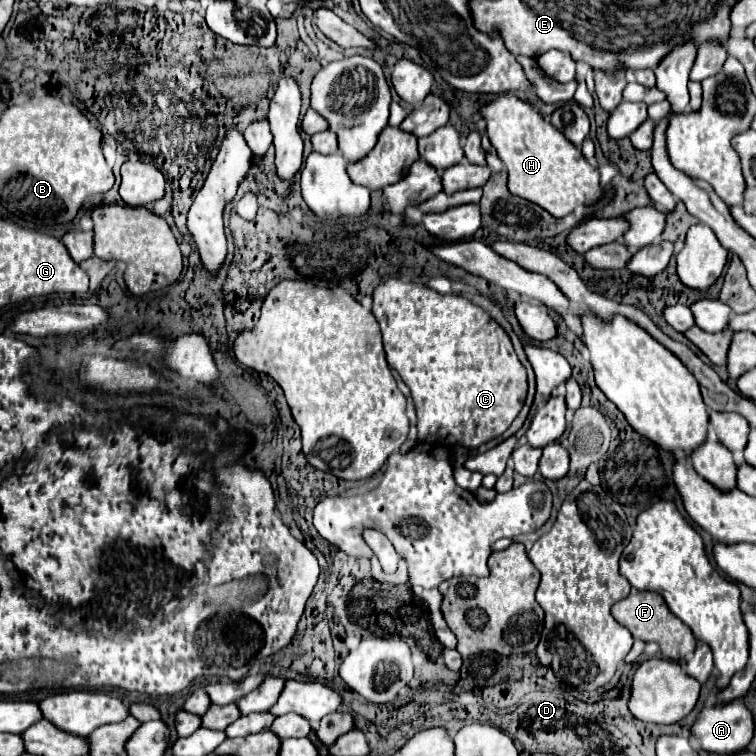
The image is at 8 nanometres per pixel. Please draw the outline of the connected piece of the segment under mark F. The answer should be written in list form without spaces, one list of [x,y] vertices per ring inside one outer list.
[[[631,592],[627,598],[623,598],[621,602],[617,602],[611,608],[611,614],[619,624],[629,628],[629,632],[635,638],[639,638],[643,642],[657,642],[663,658],[669,658],[669,660],[675,660],[675,662],[683,660],[697,646],[697,640],[691,634],[691,630],[677,616],[671,614],[665,600],[657,592]]]

